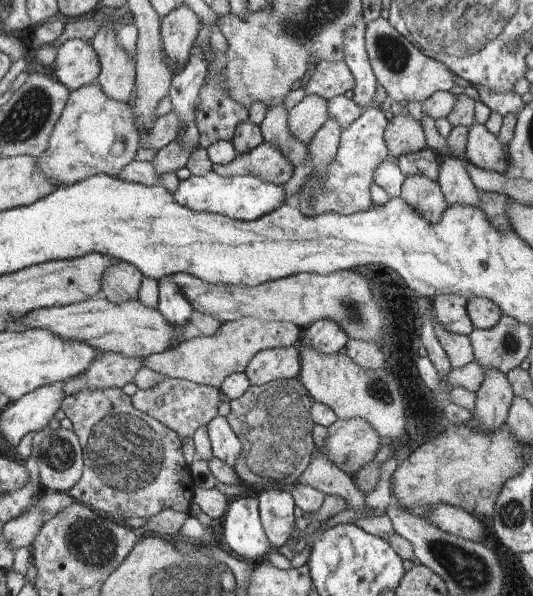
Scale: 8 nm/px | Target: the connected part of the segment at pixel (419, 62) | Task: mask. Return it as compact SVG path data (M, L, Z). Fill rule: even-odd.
M379 17L366 24L364 40L372 70L376 74L376 81L385 88L387 96L394 102L403 105L409 101L423 103L431 96L447 93L456 86L455 74L442 62L421 52L412 41L403 38L390 20Z

